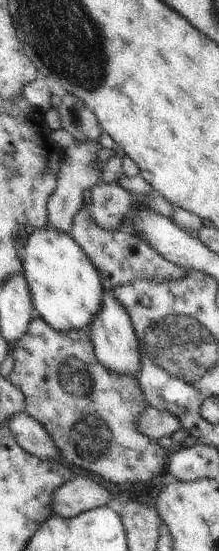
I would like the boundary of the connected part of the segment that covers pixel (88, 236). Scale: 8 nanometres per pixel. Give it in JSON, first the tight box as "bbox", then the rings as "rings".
{"bbox":[68,207,188,291],"rings":[[[82,207],[75,214],[72,228],[68,234],[81,246],[85,255],[97,269],[105,290],[112,291],[135,280],[149,280],[151,283],[160,284],[178,282],[188,276],[187,268],[167,261],[152,247],[149,247],[148,243],[134,236],[131,231],[120,228],[117,232],[110,232],[103,229],[96,223],[90,210],[86,211]]]}

